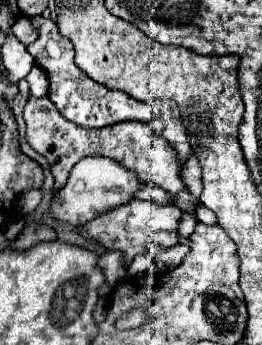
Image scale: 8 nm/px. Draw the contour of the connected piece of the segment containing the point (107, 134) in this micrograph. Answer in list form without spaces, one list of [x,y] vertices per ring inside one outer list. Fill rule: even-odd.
[[[47,96],[29,98],[23,110],[23,118],[27,124],[25,138],[29,146],[35,148],[39,154],[43,154],[51,164],[55,190],[65,186],[69,170],[85,156],[111,158],[121,166],[125,166],[127,170],[135,172],[145,184],[155,184],[169,194],[179,194],[183,190],[175,150],[171,150],[169,142],[157,136],[153,126],[147,126],[147,122],[117,122],[115,126],[105,126],[103,130],[87,130],[83,126],[67,122]]]

